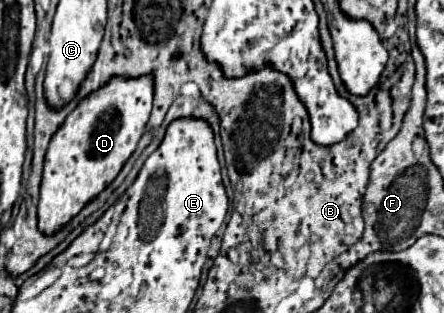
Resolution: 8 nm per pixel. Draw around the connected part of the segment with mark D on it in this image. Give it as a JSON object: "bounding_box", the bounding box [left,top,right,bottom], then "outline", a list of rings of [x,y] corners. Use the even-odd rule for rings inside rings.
{"bounding_box":[39,74,153,234],"outline":[[[153,74],[139,78],[109,78],[99,90],[85,96],[53,134],[43,168],[39,196],[39,230],[53,234],[65,226],[91,198],[95,198],[119,174],[125,160],[137,148],[153,104]]]}

